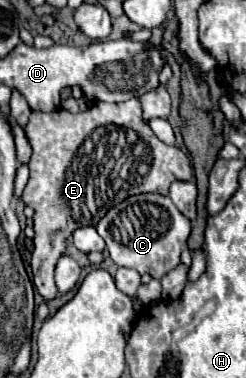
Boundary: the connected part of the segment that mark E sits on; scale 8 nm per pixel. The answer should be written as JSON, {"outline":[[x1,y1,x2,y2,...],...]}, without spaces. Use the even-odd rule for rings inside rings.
{"outline":[[134,97,130,101,124,101,124,103,98,103,98,107,88,107,86,111,80,111,80,113,70,113,70,111,64,111,64,109,58,109,58,111,52,111,52,113,40,113,40,111,32,111,30,113,30,123,26,125,26,135,28,135,28,141,32,145,32,157,30,157,30,179,24,187,24,193,22,193,22,199,26,205,30,205,36,215,34,215,34,251,32,251,30,267,32,270,32,283,36,287,36,291,44,297,44,301,50,301,56,297,58,289,54,285,54,267,56,267,56,261,60,259,60,255,64,255,64,249,66,249,66,237,72,235,74,229,78,227,86,227,86,225,96,225,110,207,122,203,124,199,132,197,132,195,140,195,140,193,160,193,160,195,168,195,168,187,172,181,192,181,192,163,190,159,186,157,186,153,182,149,178,149,176,145,166,145,162,143,158,137,154,137,152,129,144,123,142,119,142,105,140,101]]}

